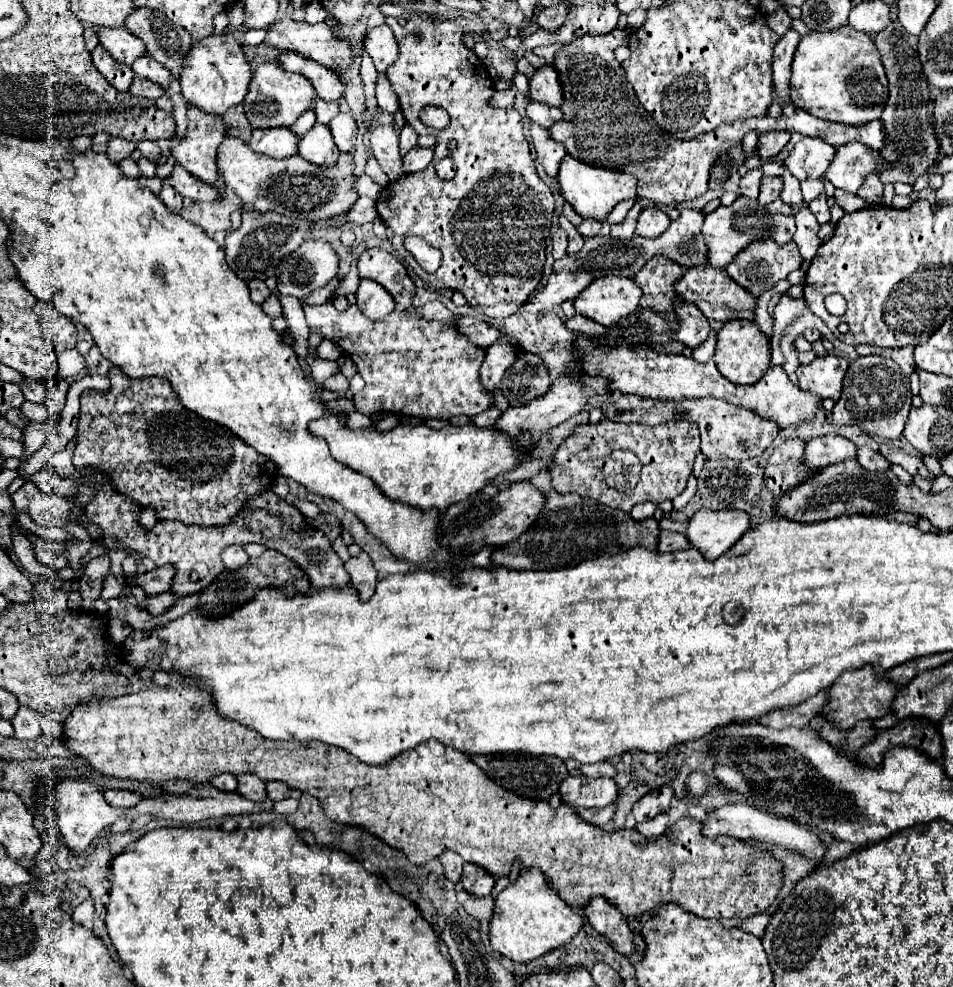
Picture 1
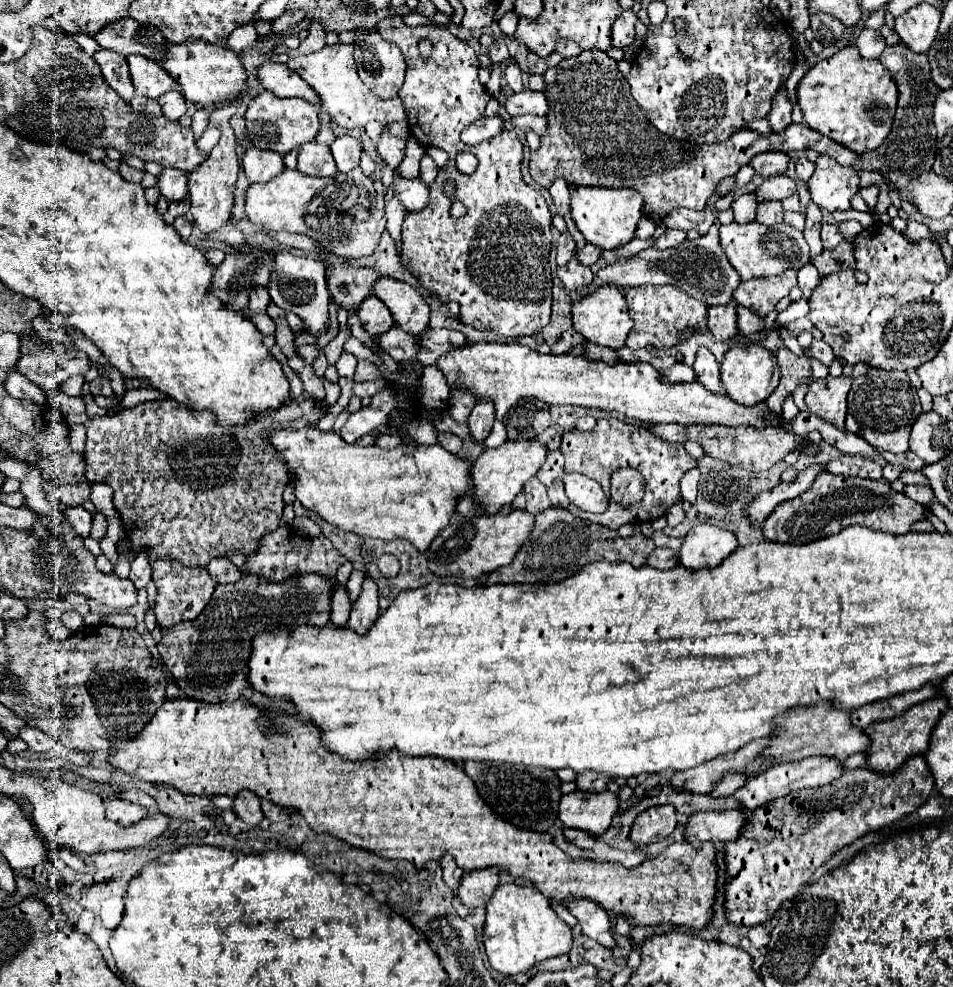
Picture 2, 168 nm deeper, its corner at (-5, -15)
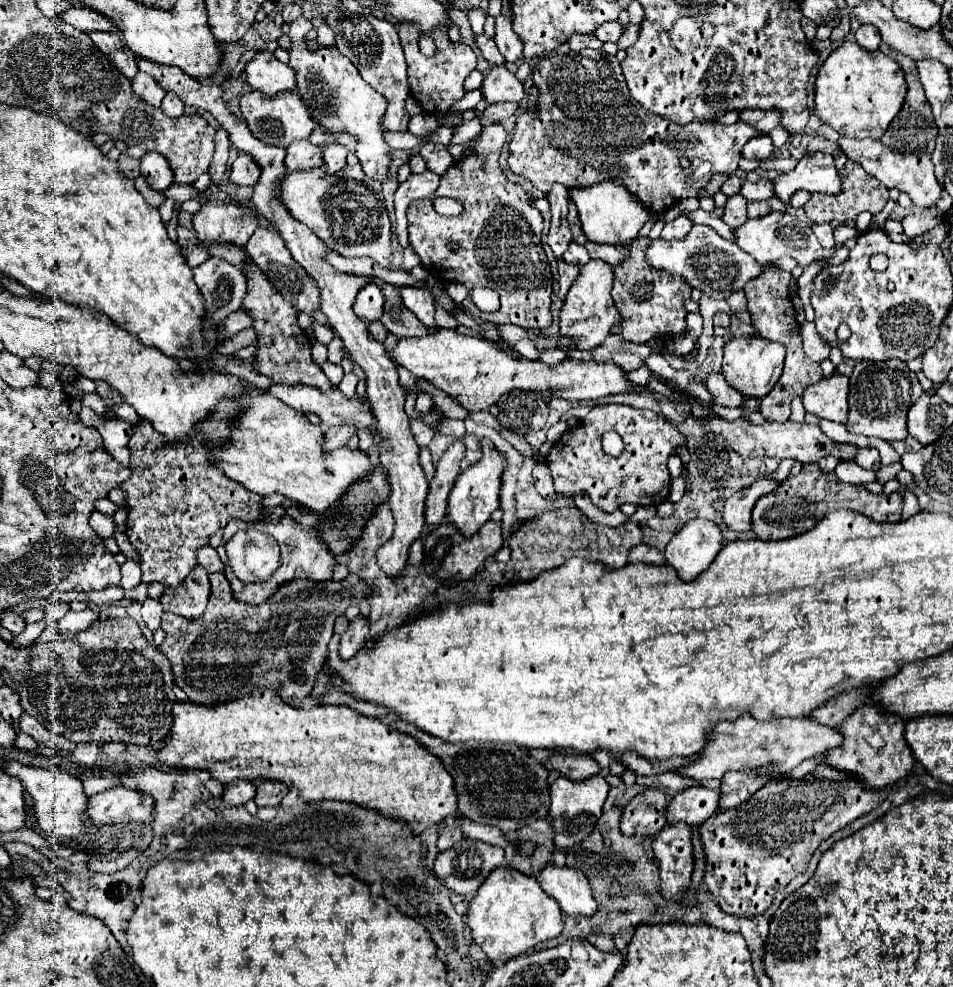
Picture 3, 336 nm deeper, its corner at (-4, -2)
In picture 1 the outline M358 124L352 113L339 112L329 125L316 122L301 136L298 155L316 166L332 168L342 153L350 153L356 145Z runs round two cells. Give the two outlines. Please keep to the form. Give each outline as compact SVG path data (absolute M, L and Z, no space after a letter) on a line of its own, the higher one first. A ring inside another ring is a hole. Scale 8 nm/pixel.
M339 112L338 115L334 116L332 121L329 122L329 127L336 147L339 148L342 153L350 153L351 148L356 145L359 132L358 124L356 124L352 113Z
M316 122L301 136L298 155L316 166L332 168L338 163L342 151L336 147L329 125Z

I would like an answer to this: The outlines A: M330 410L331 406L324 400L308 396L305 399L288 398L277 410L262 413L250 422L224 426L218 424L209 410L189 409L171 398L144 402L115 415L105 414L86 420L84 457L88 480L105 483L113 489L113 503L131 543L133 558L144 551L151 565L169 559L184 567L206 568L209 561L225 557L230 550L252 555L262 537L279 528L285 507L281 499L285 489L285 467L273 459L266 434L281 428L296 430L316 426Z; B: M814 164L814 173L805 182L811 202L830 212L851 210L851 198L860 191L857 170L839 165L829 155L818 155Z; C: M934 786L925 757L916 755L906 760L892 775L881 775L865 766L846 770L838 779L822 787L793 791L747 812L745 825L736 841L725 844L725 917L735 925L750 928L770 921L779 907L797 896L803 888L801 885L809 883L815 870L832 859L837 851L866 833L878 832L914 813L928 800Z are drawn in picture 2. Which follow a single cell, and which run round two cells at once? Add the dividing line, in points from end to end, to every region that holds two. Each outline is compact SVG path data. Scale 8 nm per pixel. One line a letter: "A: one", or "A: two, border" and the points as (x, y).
A: one
B: one
C: one

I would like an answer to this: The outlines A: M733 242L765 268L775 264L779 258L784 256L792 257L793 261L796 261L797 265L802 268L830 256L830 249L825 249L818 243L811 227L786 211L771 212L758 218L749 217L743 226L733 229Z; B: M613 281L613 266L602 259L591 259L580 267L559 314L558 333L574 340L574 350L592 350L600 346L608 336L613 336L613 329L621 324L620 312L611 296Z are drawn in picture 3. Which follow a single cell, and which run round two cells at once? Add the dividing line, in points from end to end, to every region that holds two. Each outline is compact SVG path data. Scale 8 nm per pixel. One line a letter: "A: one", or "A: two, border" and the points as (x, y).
A: one
B: one

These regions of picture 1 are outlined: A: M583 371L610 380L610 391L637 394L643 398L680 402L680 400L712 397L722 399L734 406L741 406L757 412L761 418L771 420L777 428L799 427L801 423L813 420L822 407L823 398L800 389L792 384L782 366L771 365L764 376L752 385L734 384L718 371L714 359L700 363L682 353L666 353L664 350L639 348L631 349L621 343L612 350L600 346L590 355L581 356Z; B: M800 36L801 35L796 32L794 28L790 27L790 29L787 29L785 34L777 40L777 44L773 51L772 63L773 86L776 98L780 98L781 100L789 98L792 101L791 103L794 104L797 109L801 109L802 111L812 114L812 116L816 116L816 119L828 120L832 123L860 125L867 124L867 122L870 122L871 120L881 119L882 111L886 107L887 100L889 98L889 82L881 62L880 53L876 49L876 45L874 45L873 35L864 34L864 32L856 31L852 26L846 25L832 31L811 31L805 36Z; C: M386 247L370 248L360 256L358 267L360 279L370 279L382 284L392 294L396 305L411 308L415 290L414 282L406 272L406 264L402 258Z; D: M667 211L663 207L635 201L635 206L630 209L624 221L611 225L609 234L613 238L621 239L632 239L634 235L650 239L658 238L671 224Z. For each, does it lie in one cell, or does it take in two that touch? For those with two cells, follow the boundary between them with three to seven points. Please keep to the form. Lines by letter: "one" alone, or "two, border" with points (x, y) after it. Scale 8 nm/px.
A: one
B: two, border (801, 37), (793, 51), (790, 64), (790, 74), (788, 76), (789, 97)
C: one
D: two, border (642, 204), (634, 222), (635, 234)

